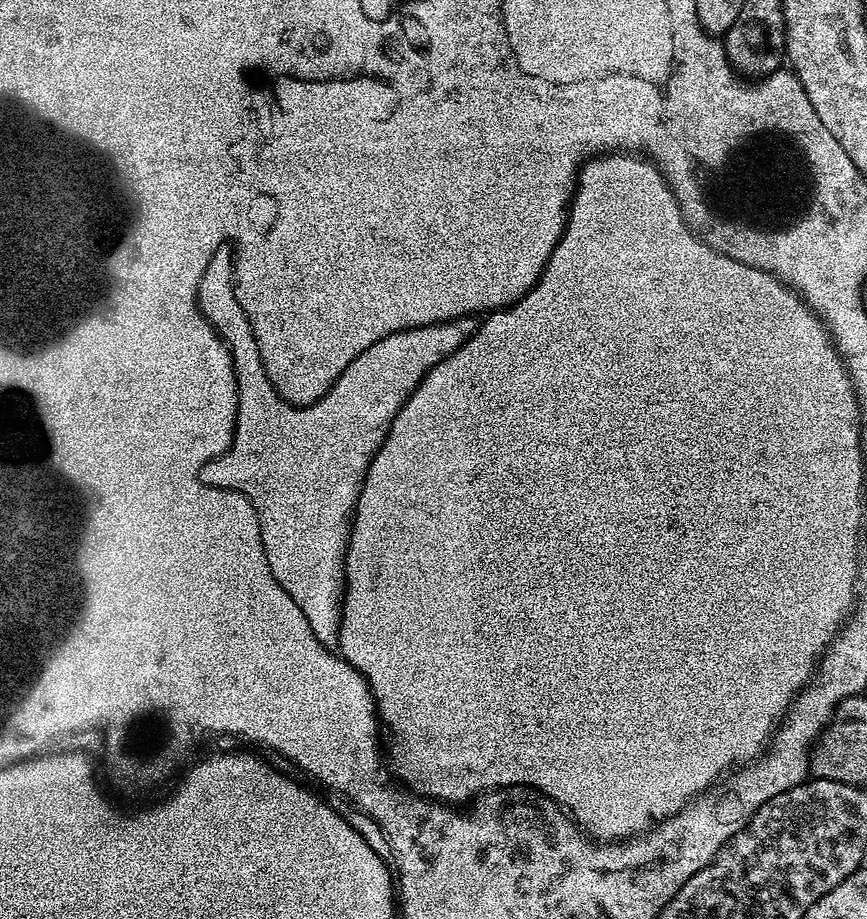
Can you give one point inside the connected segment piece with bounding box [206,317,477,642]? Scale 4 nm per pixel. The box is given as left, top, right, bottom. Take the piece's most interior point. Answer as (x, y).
(322, 453)

